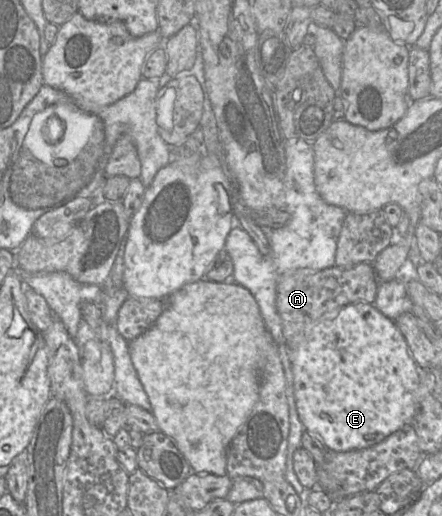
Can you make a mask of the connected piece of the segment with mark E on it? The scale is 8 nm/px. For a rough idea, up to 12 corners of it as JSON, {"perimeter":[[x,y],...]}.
{"perimeter":[[352,303],[291,353],[328,450],[413,422],[420,368],[395,322]]}

